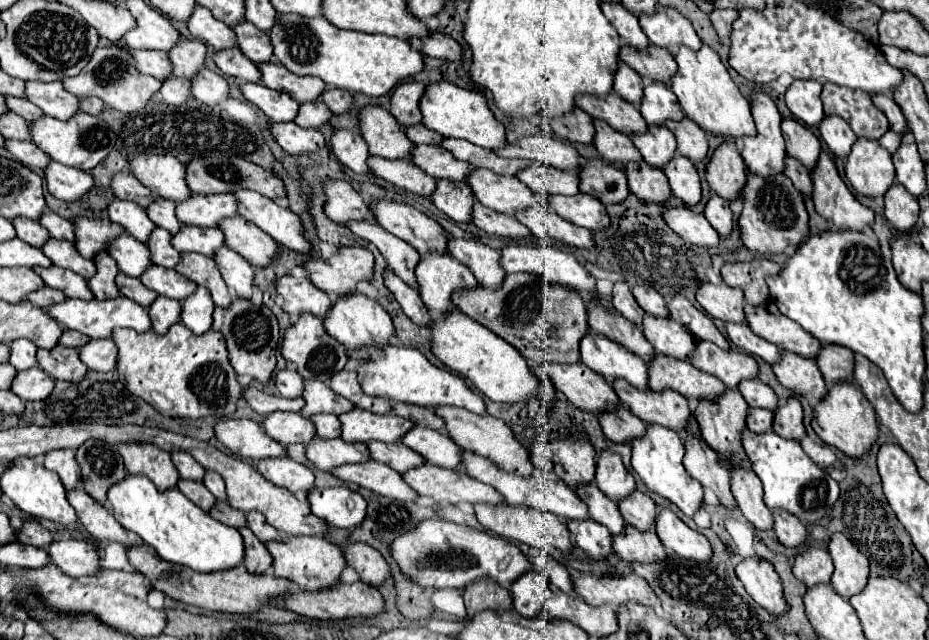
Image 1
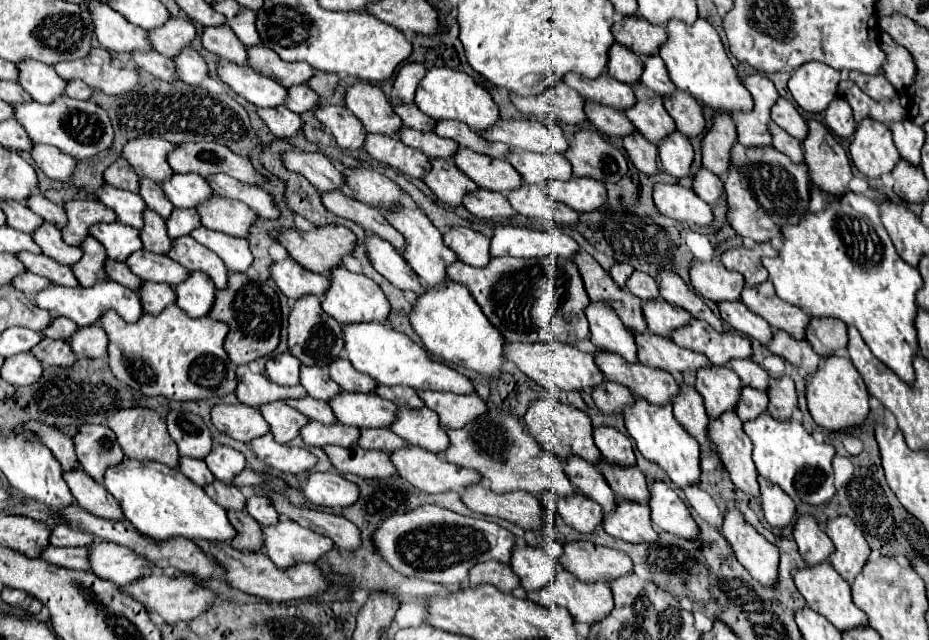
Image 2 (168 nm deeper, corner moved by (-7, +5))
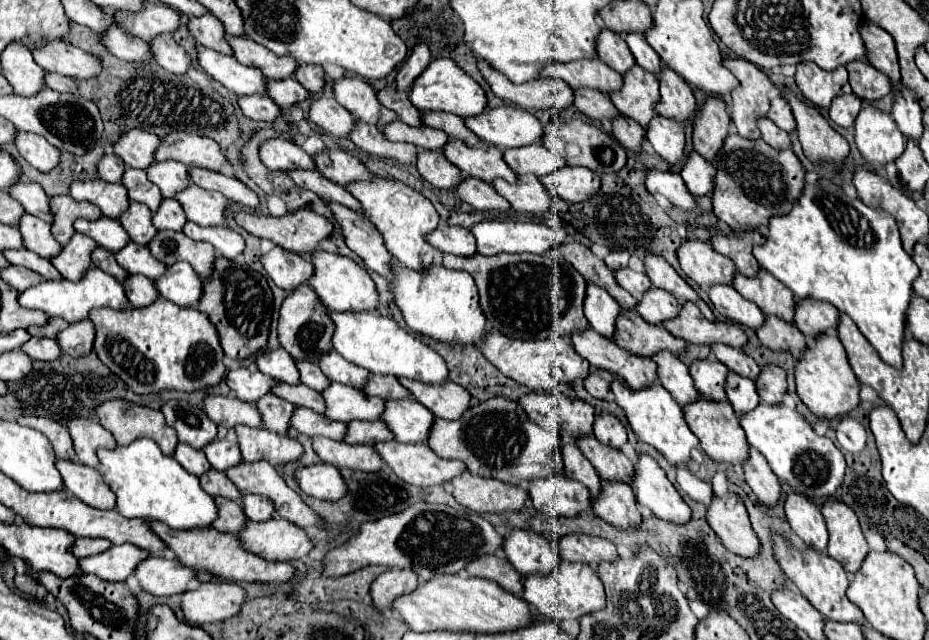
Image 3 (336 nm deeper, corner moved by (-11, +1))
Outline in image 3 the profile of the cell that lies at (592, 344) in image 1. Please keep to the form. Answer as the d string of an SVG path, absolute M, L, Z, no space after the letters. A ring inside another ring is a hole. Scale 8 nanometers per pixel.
M586 284L586 298L584 298L584 316L588 318L590 326L606 338L612 338L616 316L620 314L618 302L600 286Z

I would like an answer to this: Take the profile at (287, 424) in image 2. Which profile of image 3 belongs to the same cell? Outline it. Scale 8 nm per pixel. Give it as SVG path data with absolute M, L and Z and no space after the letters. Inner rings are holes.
M266 394L264 398L258 398L256 406L258 406L262 422L266 424L268 430L286 434L286 430L290 426L290 416L294 412L294 406L290 402L284 402L276 394Z

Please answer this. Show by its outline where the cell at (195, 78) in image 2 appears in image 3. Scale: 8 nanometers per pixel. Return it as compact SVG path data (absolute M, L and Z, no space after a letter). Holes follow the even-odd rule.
M156 36L148 42L152 58L166 68L172 74L186 74L186 68L190 68L190 58L186 56L184 48L180 48L172 36Z

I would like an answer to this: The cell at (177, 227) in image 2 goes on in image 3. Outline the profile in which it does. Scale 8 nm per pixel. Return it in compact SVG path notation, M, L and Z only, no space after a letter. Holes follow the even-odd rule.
M164 198L160 208L152 216L152 224L156 226L156 230L182 230L184 222L186 216L182 206L172 198Z

